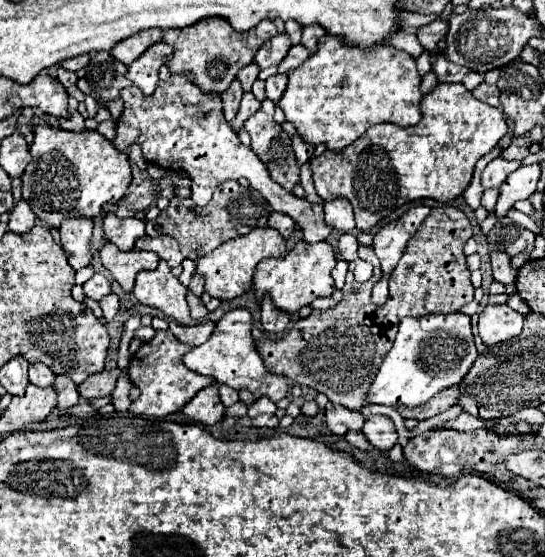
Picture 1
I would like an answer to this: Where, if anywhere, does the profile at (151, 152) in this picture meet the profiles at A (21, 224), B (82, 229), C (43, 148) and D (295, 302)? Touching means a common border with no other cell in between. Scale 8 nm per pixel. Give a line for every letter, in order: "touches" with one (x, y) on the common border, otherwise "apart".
A: apart
B: apart
C: touches (117, 148)
D: touches (312, 243)

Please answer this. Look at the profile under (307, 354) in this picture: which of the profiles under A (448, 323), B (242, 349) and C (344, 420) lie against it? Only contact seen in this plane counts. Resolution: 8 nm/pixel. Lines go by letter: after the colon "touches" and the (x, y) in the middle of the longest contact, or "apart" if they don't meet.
A: touches (394, 339)
B: touches (266, 367)
C: touches (342, 405)

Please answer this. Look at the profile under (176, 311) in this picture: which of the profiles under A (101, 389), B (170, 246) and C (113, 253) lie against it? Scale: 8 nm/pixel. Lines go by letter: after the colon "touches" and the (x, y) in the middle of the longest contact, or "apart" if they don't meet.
A: apart
B: touches (166, 262)
C: touches (141, 272)

